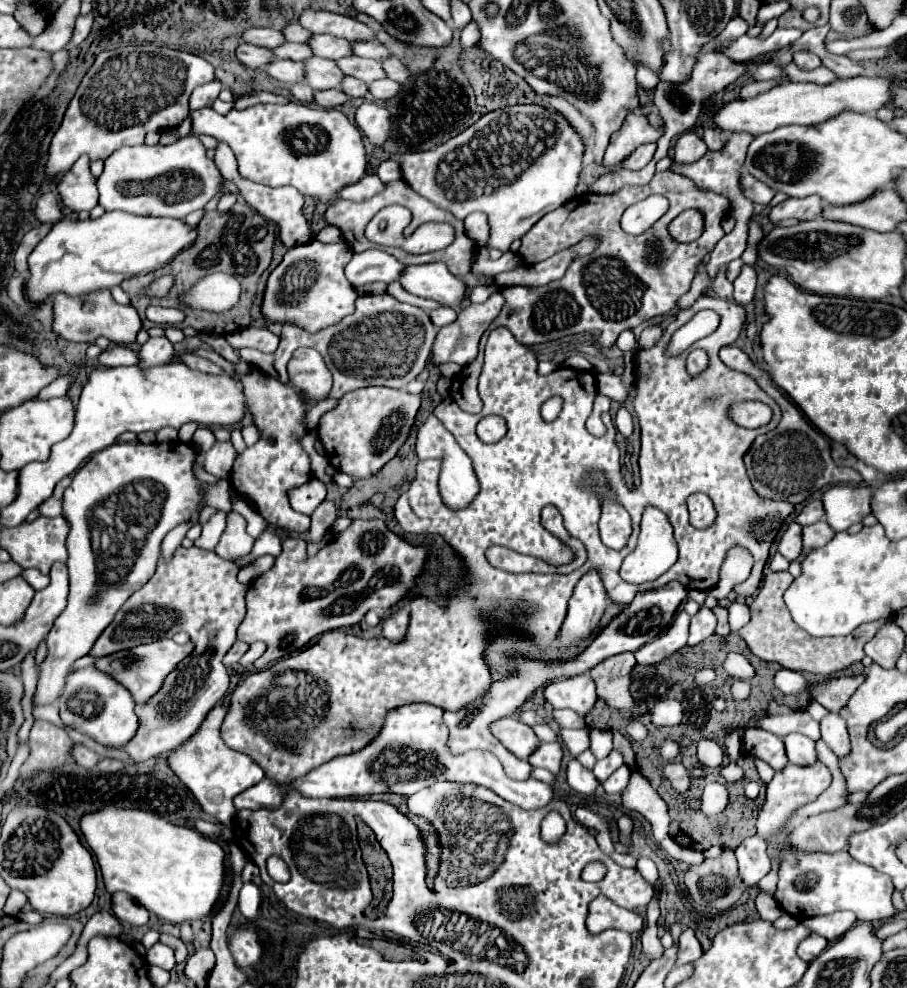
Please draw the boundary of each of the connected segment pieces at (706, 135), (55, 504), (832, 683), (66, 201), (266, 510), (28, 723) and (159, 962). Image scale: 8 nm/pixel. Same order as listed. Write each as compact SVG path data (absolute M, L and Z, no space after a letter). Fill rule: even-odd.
M711 126L703 128L703 140L705 140L705 144L707 144L707 148L711 152L721 150L727 144L727 136L723 132L719 132L719 130L713 130Z
M63 478L57 486L55 486L55 492L51 494L51 498L47 498L47 502L39 504L39 514L41 516L59 516L61 514L61 500L63 500L63 490L71 484L71 478Z
M865 674L829 678L823 684L809 686L809 694L815 702L823 704L827 710L839 712L847 704L847 700L851 698L851 694L863 684L863 680L865 680Z
M81 156L75 166L57 184L61 203L73 212L93 210L97 206L97 186L89 172L89 158Z
M289 360L289 382L279 382L277 378L271 378L263 374L261 370L255 370L249 376L243 376L243 390L247 398L247 410L253 418L253 424L261 432L261 438L251 446L245 448L235 460L235 466L231 470L231 486L233 490L247 500L257 514L261 514L269 524L279 524L281 528L287 528L291 532L303 534L311 526L311 518L295 512L289 504L287 492L303 486L311 480L311 466L309 456L301 446L301 438L307 434L305 426L305 414L323 400L323 394L309 396L309 394L297 394L299 386L305 386L305 382L297 384L297 378L307 378L309 372L291 372L291 360Z
M35 651L29 652L21 663L22 680L24 684L22 708L25 716L25 722L23 722L21 730L19 730L19 742L25 742L25 740L27 740L29 730L31 730L31 726L33 726L33 722L35 722L35 718L33 718L32 714L32 697L36 691L39 673L38 667L35 664L35 655Z
M157 942L155 946L151 946L147 950L147 962L153 964L153 966L159 966L163 970L173 970L175 968L175 956L173 956L173 950L161 942Z

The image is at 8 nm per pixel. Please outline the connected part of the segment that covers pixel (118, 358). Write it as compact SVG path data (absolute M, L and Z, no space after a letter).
M111 344L99 354L99 364L119 366L119 364L139 364L139 354L125 344Z

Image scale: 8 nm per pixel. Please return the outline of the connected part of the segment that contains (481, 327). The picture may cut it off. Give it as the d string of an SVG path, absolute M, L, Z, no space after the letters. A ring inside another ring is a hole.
M499 292L491 294L487 298L487 302L483 302L483 304L471 304L471 306L467 306L453 324L443 326L439 330L439 334L435 338L435 344L433 344L431 364L435 368L439 368L441 364L447 364L447 362L455 362L459 366L471 364L475 360L475 356L477 356L477 346L479 346L479 340L481 340L483 332L489 328L489 324L493 322L493 318L499 314L501 306L503 306L503 296Z

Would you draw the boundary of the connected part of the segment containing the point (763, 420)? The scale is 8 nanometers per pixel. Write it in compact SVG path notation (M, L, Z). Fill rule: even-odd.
M737 402L729 408L729 416L743 428L759 428L769 424L773 412L763 402Z

